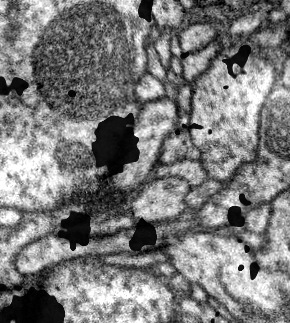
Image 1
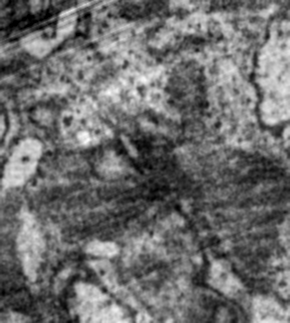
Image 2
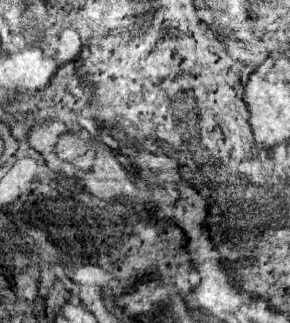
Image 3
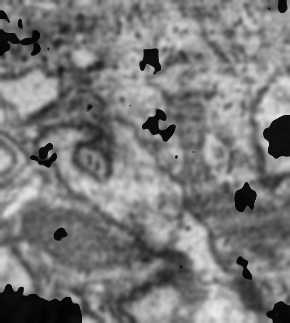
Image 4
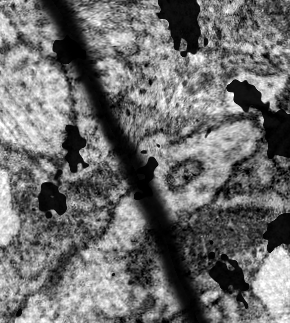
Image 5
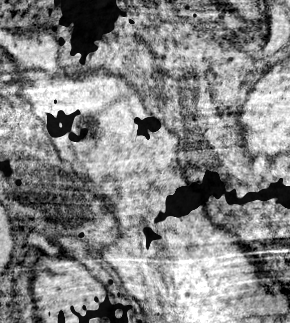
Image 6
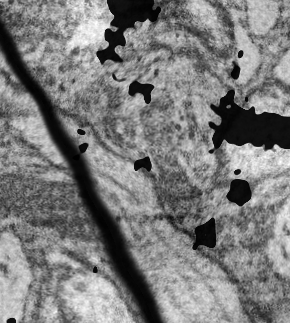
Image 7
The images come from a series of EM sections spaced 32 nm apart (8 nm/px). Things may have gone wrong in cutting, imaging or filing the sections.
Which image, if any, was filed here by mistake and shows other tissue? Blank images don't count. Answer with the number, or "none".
1

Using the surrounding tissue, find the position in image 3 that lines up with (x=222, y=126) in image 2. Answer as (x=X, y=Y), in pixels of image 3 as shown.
(x=222, y=145)

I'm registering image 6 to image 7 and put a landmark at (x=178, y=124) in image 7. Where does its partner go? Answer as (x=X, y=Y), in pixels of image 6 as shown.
(x=201, y=98)

